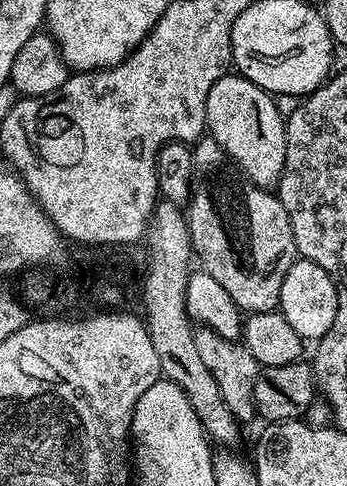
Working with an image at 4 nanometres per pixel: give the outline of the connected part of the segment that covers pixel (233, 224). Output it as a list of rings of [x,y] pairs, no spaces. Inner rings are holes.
[[[203,135],[193,142],[192,183],[188,202],[188,220],[190,222],[190,247],[193,256],[200,264],[201,272],[212,275],[228,295],[247,314],[268,313],[278,309],[280,287],[284,283],[284,275],[294,266],[298,257],[296,239],[292,235],[292,223],[288,219],[288,211],[284,211],[284,203],[277,192],[255,183],[247,177],[234,160],[227,155],[224,147],[216,143],[216,139]]]

